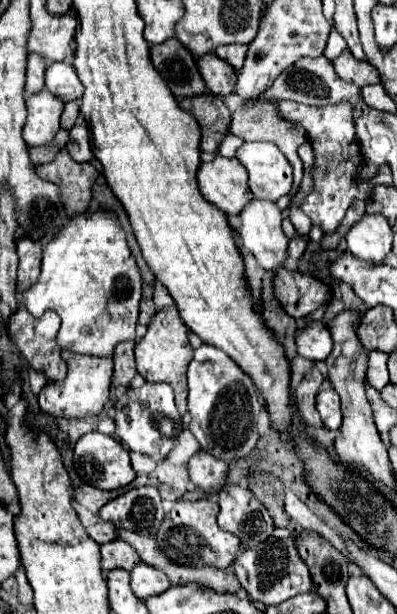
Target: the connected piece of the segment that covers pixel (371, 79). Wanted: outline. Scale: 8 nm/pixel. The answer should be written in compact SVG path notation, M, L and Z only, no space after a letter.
M342 51L342 55L332 61L334 63L334 69L336 73L346 79L348 83L354 83L358 87L364 87L364 85L374 85L374 83L380 83L380 77L378 77L378 71L368 63L368 61L358 61L354 59L354 55L350 55L350 51Z

